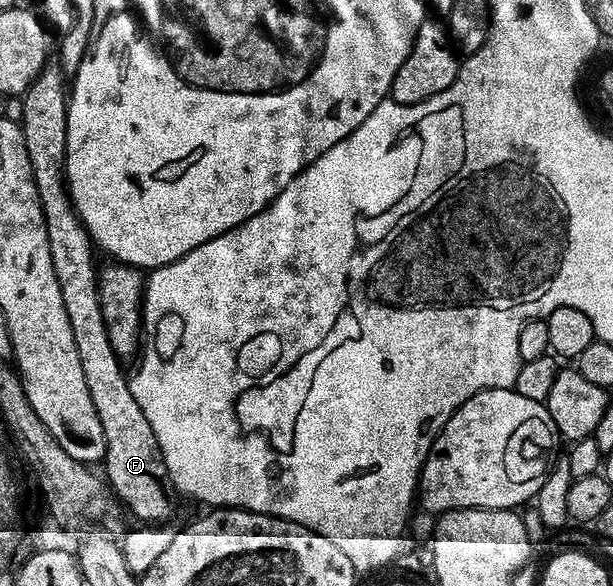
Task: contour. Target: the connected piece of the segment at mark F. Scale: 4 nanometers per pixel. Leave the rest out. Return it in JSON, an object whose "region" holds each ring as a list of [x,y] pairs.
{"region":[[[45,64],[40,74],[25,88],[19,99],[18,115],[22,140],[30,160],[32,178],[36,181],[40,210],[44,213],[54,276],[58,276],[58,288],[62,288],[62,304],[66,304],[70,332],[74,332],[74,344],[78,344],[82,376],[86,376],[86,388],[90,388],[90,400],[94,400],[94,412],[98,412],[98,424],[102,424],[102,436],[106,440],[102,467],[107,485],[115,501],[119,505],[121,502],[137,518],[137,523],[164,524],[172,514],[173,498],[166,485],[168,473],[164,467],[164,457],[158,448],[154,428],[150,428],[142,408],[138,408],[126,376],[120,372],[121,359],[112,350],[108,339],[108,329],[100,312],[98,270],[92,267],[94,247],[80,219],[76,217],[64,180],[64,128],[68,106],[66,84],[62,80],[59,65]]]}

